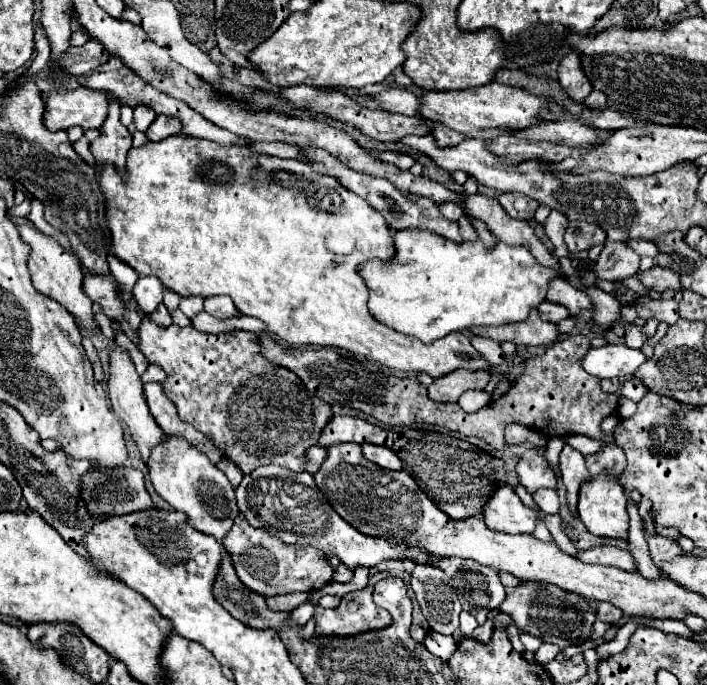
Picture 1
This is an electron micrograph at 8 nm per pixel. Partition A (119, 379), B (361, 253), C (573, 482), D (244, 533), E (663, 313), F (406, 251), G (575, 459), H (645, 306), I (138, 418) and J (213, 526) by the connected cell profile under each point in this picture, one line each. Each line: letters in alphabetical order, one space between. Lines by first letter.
A I
B
C G
D
E H
F
J

